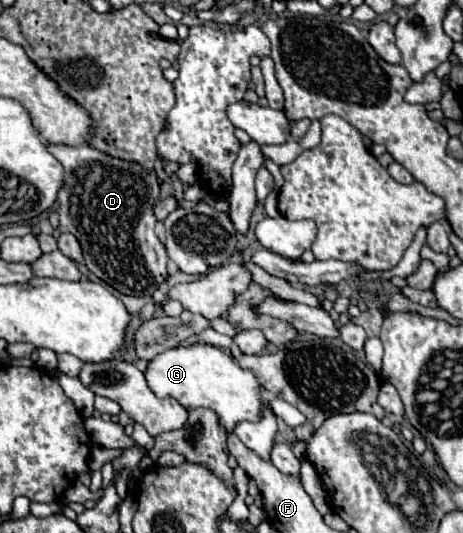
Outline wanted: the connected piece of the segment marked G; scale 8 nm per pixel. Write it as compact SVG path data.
M196 343L190 347L172 347L164 353L158 353L148 361L148 369L144 371L148 387L158 397L172 397L182 403L186 409L210 407L218 413L220 423L232 433L238 421L258 421L260 407L266 403L264 391L256 381L252 371L244 371L232 355L226 355L222 349Z

